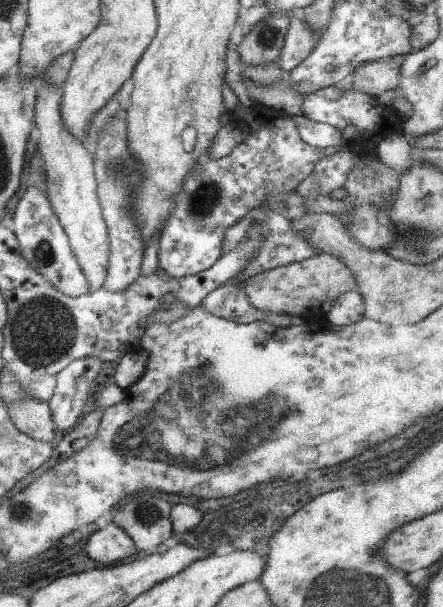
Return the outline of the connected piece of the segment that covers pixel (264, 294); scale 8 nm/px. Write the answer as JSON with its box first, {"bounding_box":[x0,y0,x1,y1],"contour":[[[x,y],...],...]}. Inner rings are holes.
{"bounding_box":[243,253,358,323],"contour":[[[316,253],[300,262],[282,265],[249,277],[243,288],[252,306],[257,309],[301,317],[304,321],[326,323],[327,314],[335,302],[347,292],[358,288],[352,271],[337,258]]]}

